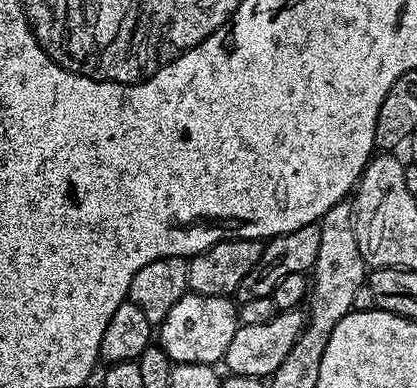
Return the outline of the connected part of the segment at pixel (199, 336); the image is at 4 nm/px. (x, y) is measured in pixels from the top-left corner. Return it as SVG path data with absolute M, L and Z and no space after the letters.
M185 293L173 308L169 316L157 326L157 344L175 364L205 364L215 366L227 356L227 349L233 336L241 327L236 303L230 297L201 296Z

